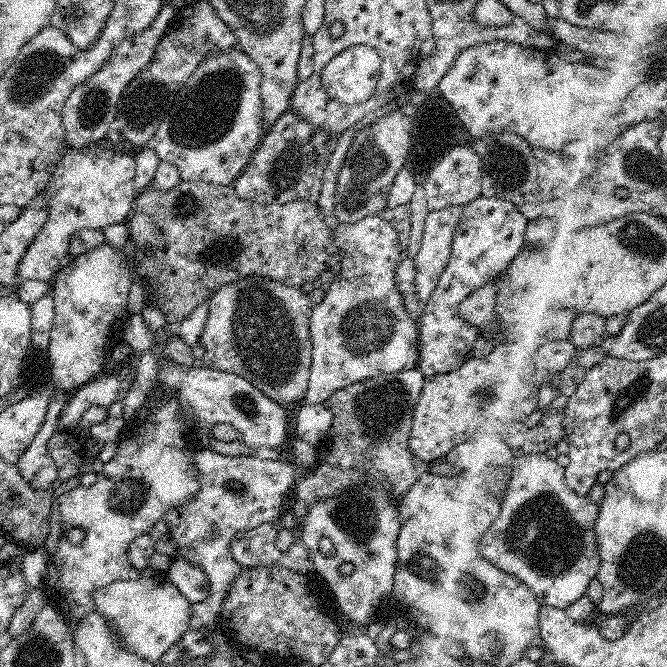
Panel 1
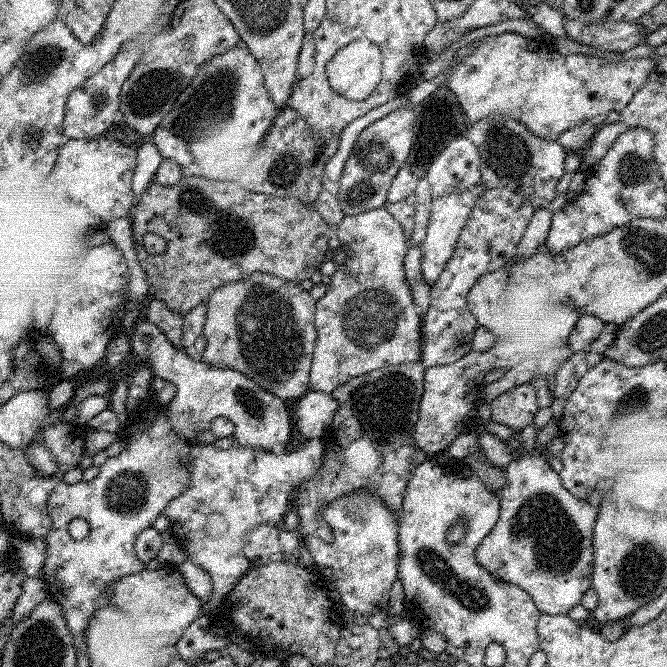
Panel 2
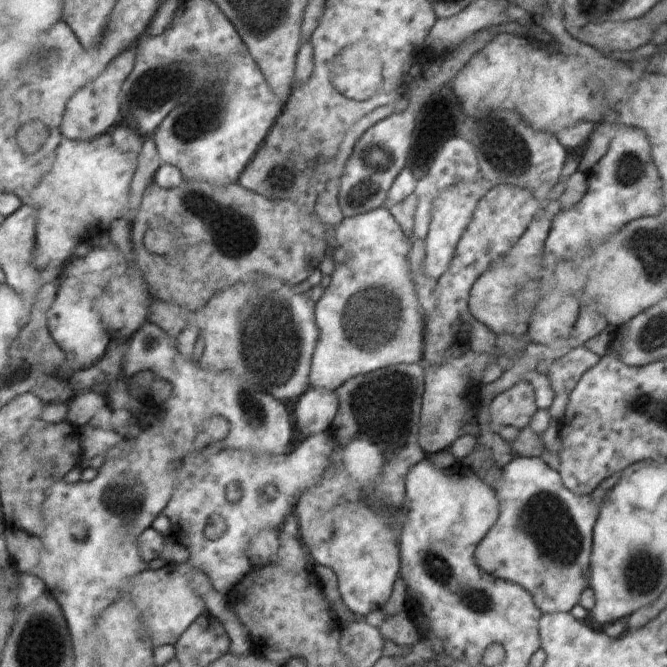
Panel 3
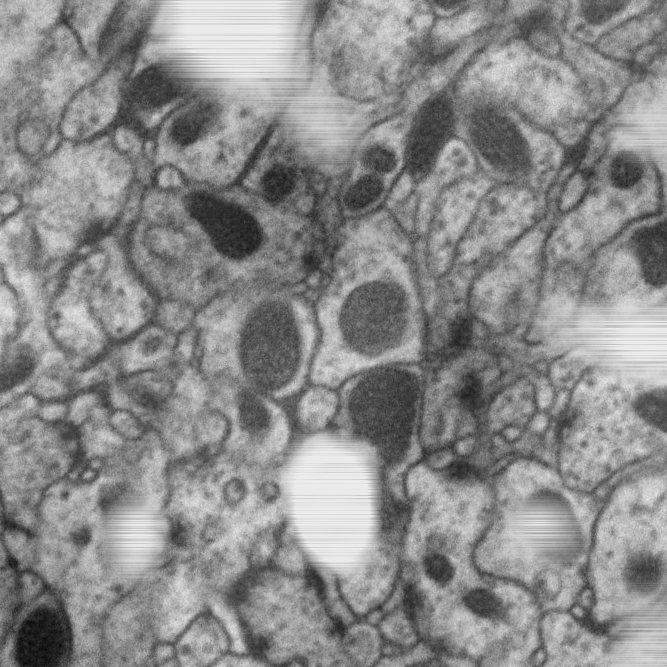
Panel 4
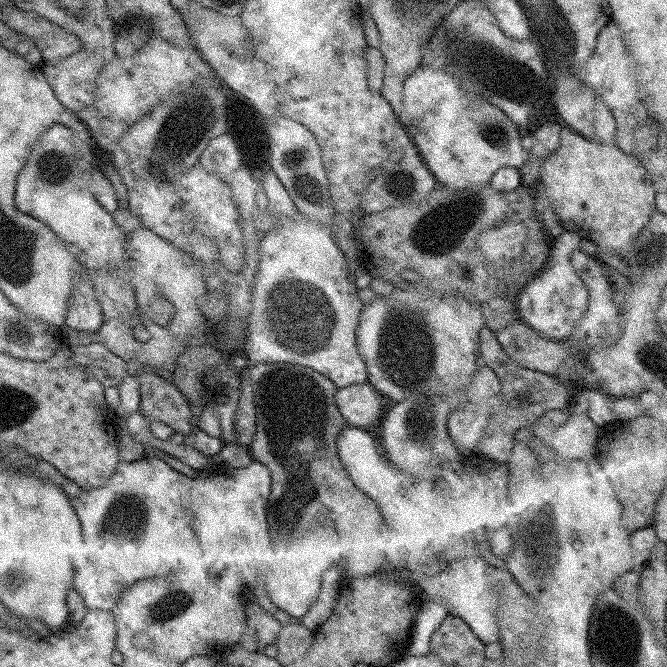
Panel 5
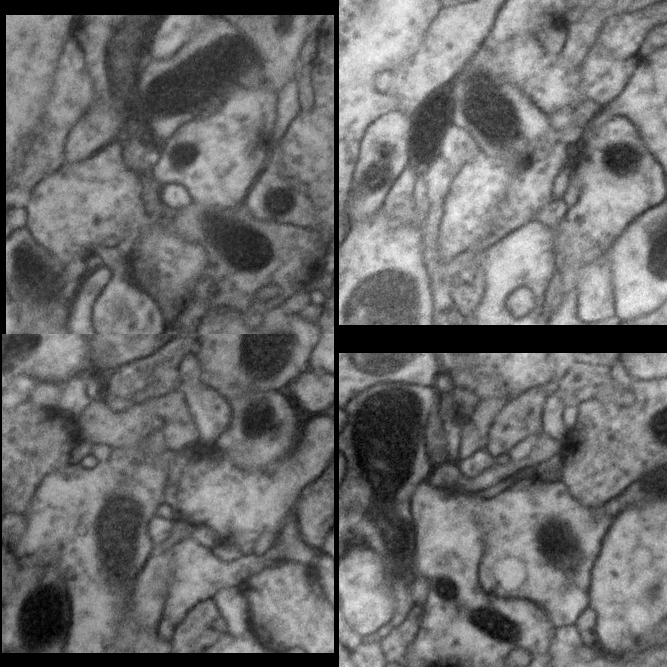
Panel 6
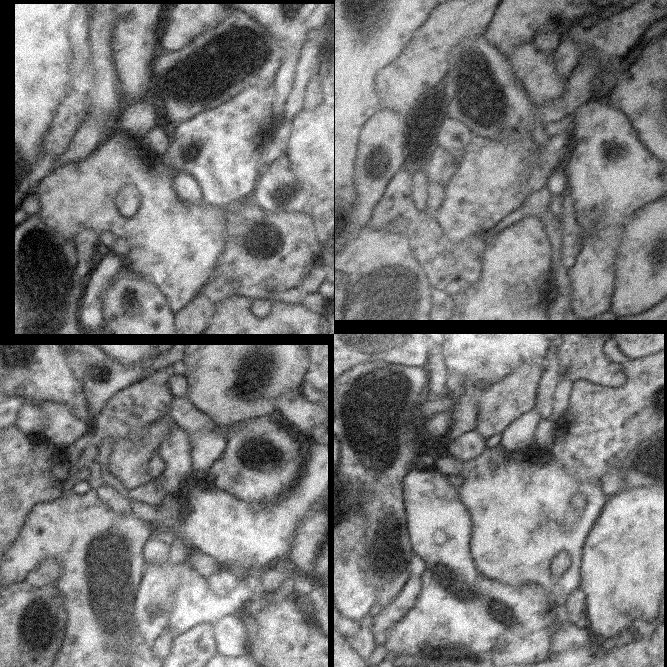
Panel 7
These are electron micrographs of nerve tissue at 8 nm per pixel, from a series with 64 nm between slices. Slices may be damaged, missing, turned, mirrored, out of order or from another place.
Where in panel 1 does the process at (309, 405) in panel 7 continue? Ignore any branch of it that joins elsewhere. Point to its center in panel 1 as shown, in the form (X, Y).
(313, 424)

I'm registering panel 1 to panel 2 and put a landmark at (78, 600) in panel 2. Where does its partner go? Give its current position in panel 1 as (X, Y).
(76, 607)

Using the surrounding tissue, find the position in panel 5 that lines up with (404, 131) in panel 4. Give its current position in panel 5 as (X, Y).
(271, 130)

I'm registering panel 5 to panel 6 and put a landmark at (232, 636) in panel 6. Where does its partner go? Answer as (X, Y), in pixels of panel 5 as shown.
(426, 651)

